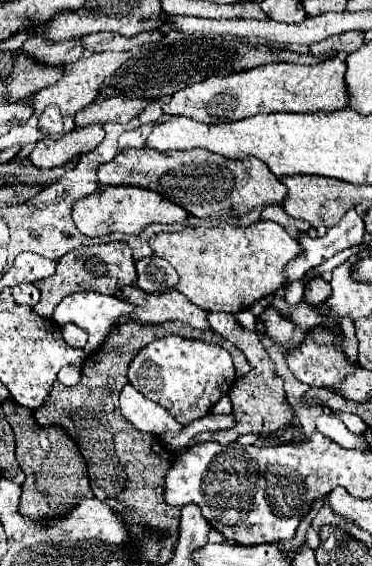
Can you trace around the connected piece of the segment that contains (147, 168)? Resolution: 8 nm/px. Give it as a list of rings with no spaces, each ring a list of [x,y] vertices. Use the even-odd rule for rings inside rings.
[[[151,148],[123,150],[111,162],[99,166],[99,184],[103,186],[139,186],[165,196],[167,200],[183,206],[189,214],[205,216],[243,216],[255,206],[283,204],[287,188],[281,184],[263,162],[257,158],[229,160],[207,150],[167,150],[157,152]]]

